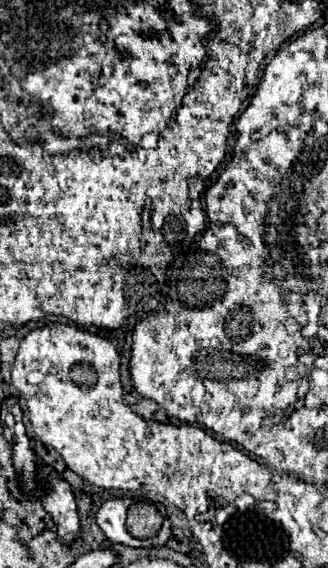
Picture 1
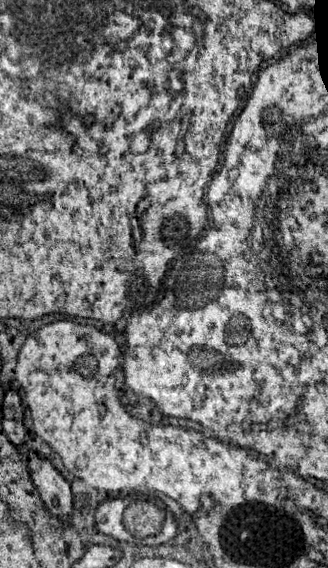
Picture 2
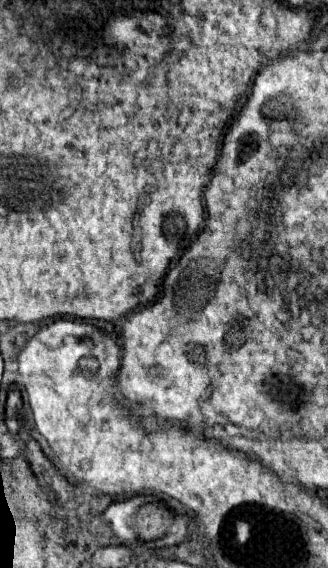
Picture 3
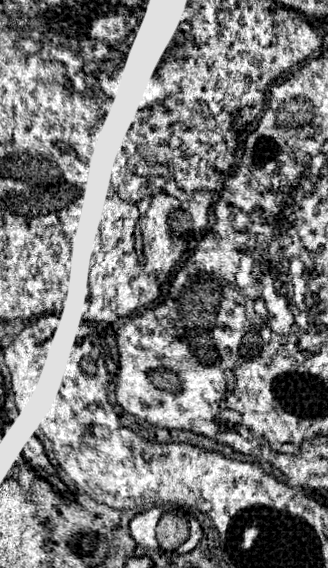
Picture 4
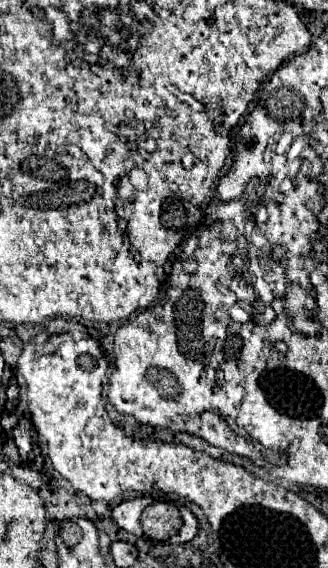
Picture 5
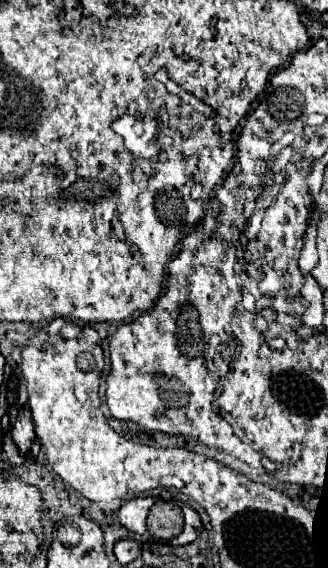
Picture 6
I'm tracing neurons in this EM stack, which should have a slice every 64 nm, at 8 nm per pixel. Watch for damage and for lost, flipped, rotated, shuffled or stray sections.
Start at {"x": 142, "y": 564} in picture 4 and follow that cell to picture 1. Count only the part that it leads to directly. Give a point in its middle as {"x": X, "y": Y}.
{"x": 92, "y": 564}

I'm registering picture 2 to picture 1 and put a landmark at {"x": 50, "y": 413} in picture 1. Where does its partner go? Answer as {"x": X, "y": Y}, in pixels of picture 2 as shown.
{"x": 51, "y": 412}

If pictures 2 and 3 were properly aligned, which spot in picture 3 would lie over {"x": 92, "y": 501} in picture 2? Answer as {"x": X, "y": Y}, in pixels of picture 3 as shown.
{"x": 97, "y": 504}

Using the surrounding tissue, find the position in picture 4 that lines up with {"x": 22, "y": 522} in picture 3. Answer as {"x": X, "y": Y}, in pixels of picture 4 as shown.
{"x": 22, "y": 525}

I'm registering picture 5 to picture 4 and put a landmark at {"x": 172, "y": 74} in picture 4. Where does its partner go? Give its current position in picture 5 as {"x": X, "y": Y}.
{"x": 156, "y": 68}

